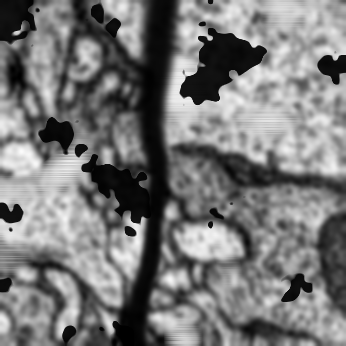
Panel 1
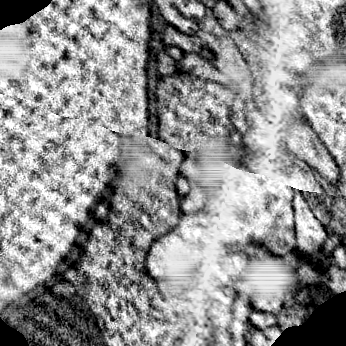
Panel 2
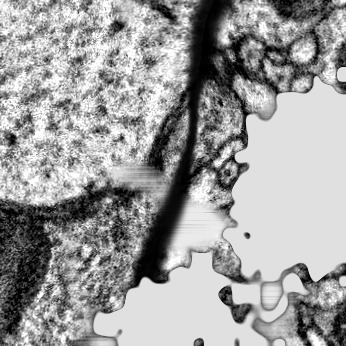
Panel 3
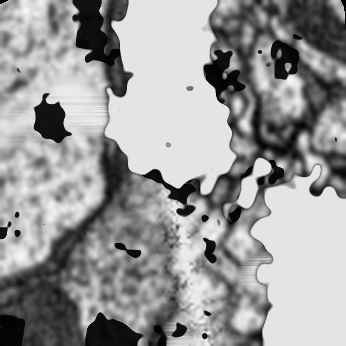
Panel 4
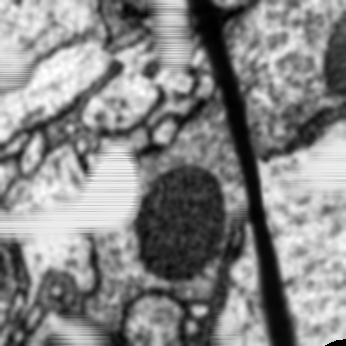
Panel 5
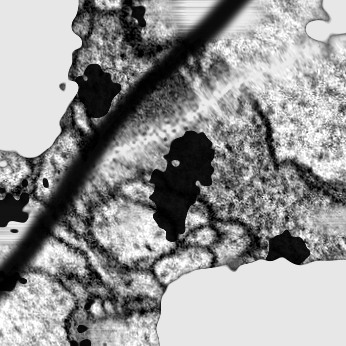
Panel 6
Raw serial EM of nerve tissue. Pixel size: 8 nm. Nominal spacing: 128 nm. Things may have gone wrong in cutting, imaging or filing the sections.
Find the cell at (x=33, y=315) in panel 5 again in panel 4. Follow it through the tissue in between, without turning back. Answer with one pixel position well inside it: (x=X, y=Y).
(x=261, y=15)

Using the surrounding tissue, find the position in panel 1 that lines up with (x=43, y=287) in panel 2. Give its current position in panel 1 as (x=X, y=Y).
(x=339, y=197)

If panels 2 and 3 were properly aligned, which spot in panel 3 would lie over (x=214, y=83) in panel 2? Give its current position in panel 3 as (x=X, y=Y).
(x=231, y=114)

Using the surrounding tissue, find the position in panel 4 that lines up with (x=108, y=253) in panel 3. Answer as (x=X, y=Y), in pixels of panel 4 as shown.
(x=123, y=268)

